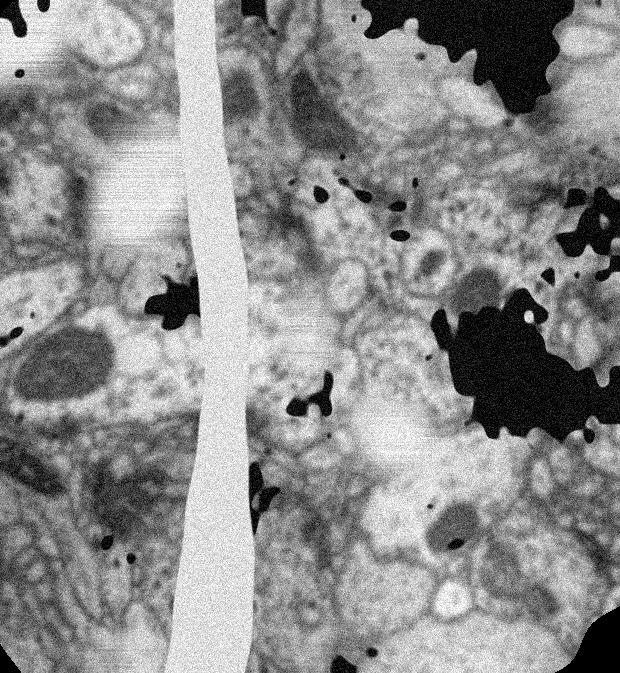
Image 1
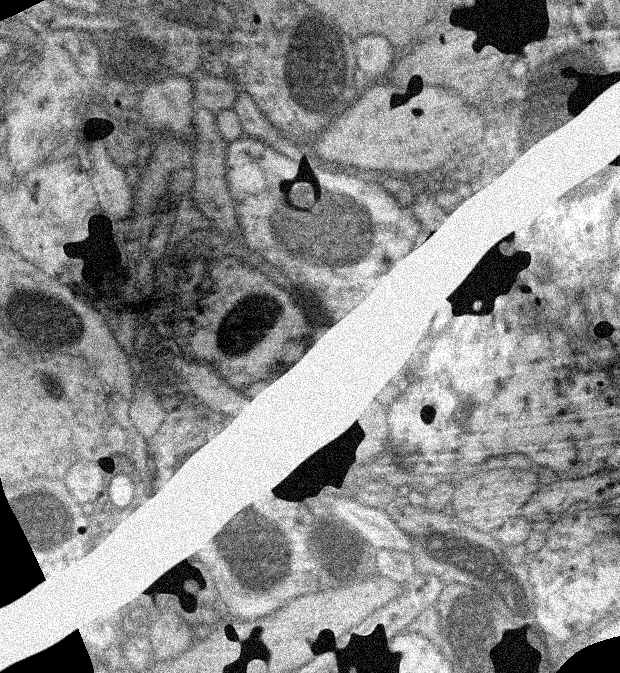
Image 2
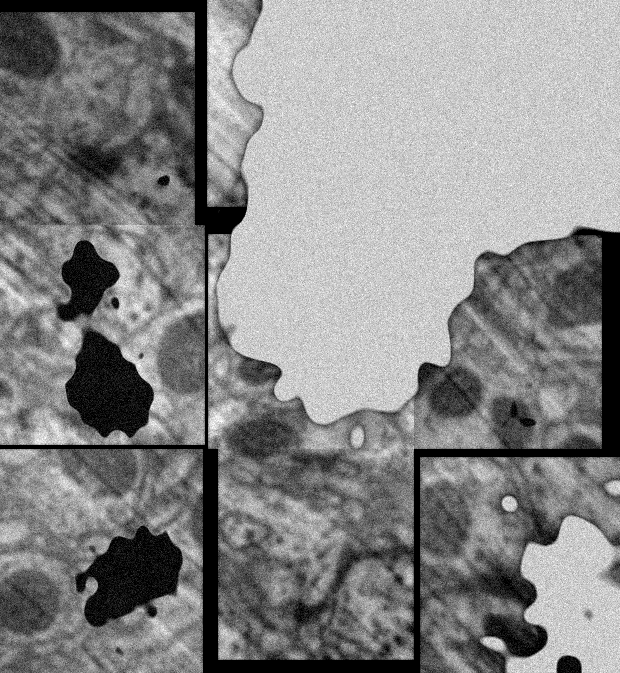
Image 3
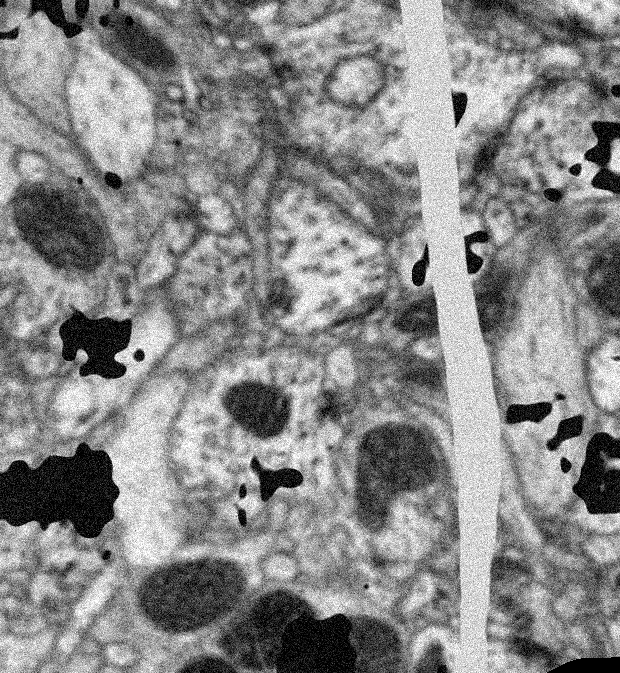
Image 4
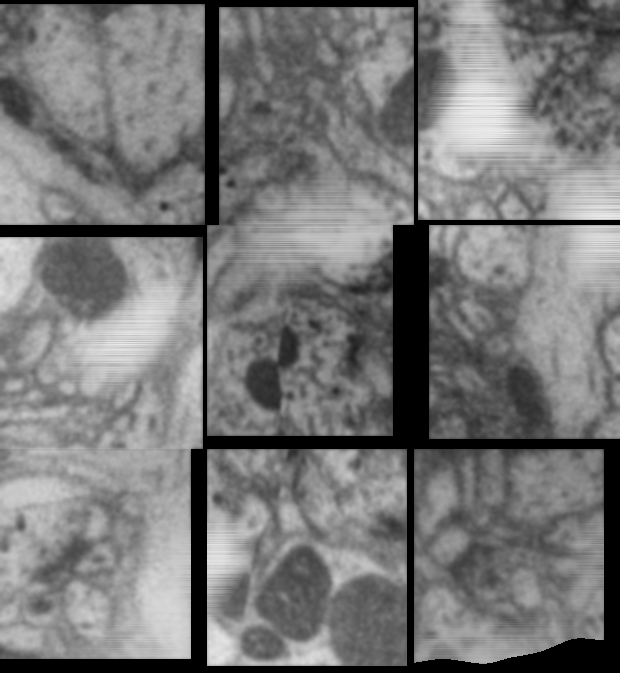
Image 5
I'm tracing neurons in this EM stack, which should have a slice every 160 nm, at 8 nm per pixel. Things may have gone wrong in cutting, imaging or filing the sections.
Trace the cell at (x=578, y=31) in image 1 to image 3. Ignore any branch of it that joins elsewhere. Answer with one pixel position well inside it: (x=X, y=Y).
(x=553, y=401)

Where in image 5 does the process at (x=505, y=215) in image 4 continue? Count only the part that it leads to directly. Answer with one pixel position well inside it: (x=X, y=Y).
(x=516, y=213)

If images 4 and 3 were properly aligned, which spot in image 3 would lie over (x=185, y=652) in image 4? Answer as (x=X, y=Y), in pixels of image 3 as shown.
(x=182, y=410)

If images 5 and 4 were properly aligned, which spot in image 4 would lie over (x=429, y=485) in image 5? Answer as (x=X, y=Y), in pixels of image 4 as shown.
(x=419, y=525)

